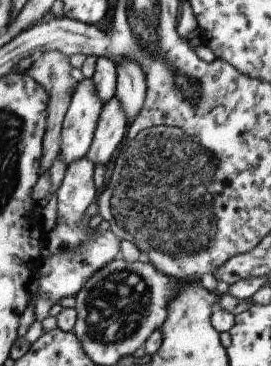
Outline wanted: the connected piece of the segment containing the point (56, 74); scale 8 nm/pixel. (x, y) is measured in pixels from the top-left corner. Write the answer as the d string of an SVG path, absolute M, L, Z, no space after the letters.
M60 50L45 51L40 54L31 67L26 72L35 77L47 89L50 94L50 113L48 114L48 125L46 128L46 138L44 144L44 158L42 169L44 172L50 168L55 162L55 159L62 152L62 130L64 127L64 120L68 113L72 101L72 89L76 86L77 82L73 78L73 65L70 61L69 55L64 55Z

